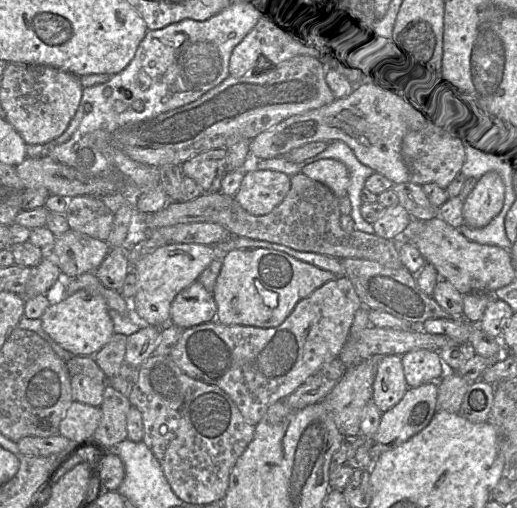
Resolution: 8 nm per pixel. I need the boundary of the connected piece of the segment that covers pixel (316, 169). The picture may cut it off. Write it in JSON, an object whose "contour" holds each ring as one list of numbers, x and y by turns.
{"contour":[[327,158,304,165,301,171,307,177,327,186,337,198,348,195,349,171,344,163]]}

